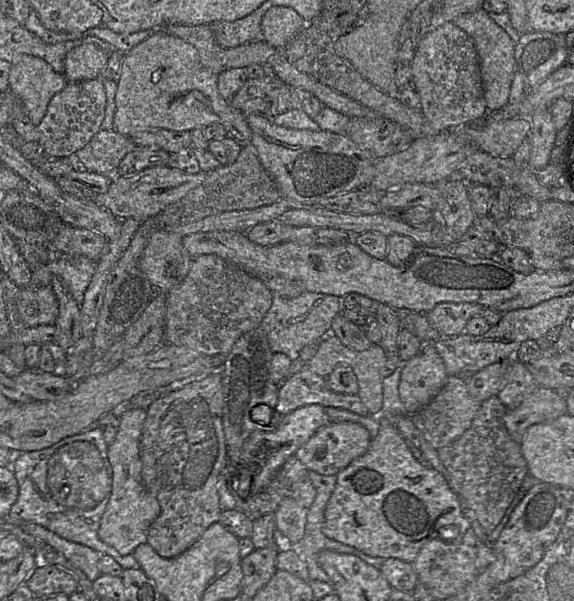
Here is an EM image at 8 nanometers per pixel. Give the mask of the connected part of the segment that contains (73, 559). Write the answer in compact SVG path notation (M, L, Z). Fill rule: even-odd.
M20 522L18 526L27 534L46 542L62 554L74 567L81 570L93 582L100 576L98 562L102 556L97 551L69 540L35 523Z

